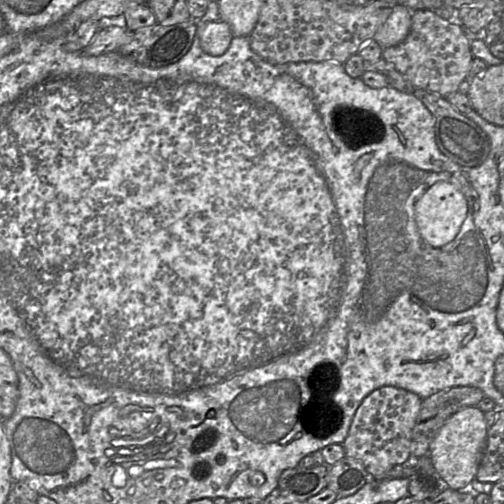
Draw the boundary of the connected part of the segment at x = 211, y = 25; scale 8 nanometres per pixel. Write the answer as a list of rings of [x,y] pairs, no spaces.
[[[223,20],[200,23],[196,35],[202,49],[213,56],[224,54],[233,38],[229,24]]]

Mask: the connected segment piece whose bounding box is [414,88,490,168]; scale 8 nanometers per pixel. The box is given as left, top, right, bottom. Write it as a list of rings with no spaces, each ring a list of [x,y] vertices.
[[[419,88],[415,89],[414,94],[435,119],[435,139],[443,155],[463,167],[474,168],[485,162],[490,152],[490,144],[480,127],[459,113],[445,97]]]

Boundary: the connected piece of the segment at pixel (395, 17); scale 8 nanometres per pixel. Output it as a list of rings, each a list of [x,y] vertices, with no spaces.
[[[396,4],[392,13],[376,31],[374,39],[382,49],[396,46],[407,38],[411,22],[412,10]]]

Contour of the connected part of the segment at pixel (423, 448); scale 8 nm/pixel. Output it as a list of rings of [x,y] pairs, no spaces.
[[[457,386],[422,398],[412,431],[411,458],[428,456],[430,443],[447,419],[462,408],[477,406],[483,397],[479,388]]]

